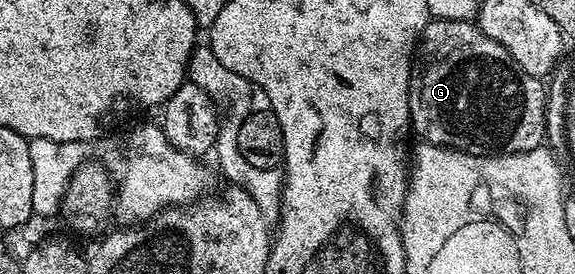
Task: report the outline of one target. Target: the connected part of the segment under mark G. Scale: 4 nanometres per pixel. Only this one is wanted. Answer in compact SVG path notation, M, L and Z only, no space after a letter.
M432 19L424 27L412 58L410 70L410 124L413 132L422 136L421 140L428 145L444 145L448 149L458 149L462 153L471 153L477 157L499 157L502 153L523 153L539 148L546 135L547 86L539 78L528 75L512 59L510 52L500 43L488 39L484 31L478 28L473 20L439 21Z

